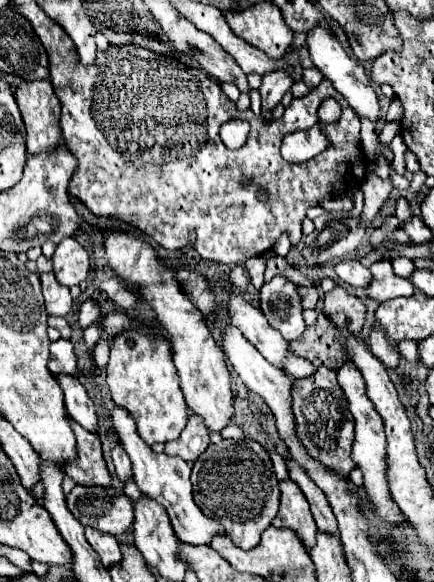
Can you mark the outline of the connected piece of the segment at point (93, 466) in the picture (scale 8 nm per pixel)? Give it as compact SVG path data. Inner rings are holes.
M70 419L70 425L76 433L78 441L78 457L64 467L64 473L68 473L74 483L78 485L98 485L98 487L110 487L112 477L106 469L106 461L102 457L102 445L100 437L94 433L88 433L76 421Z

